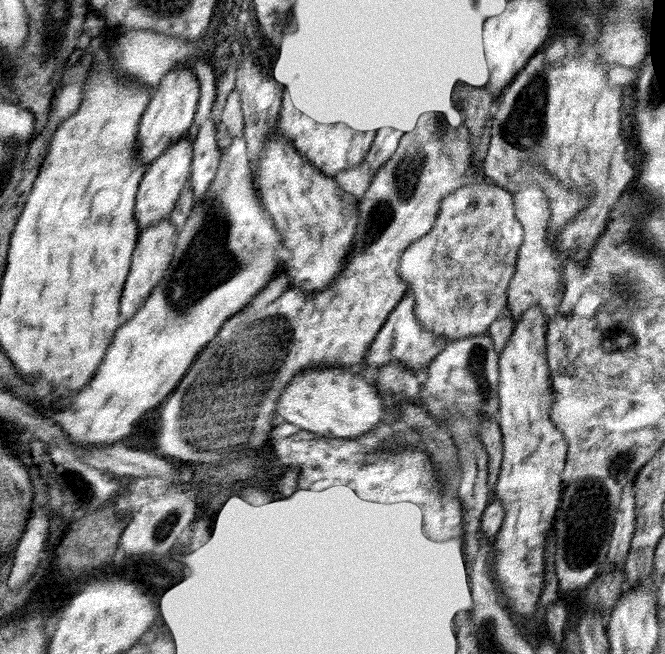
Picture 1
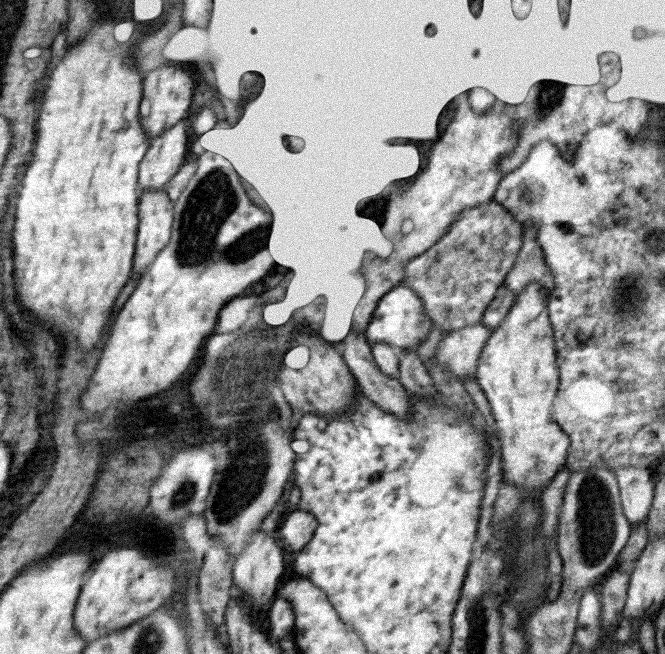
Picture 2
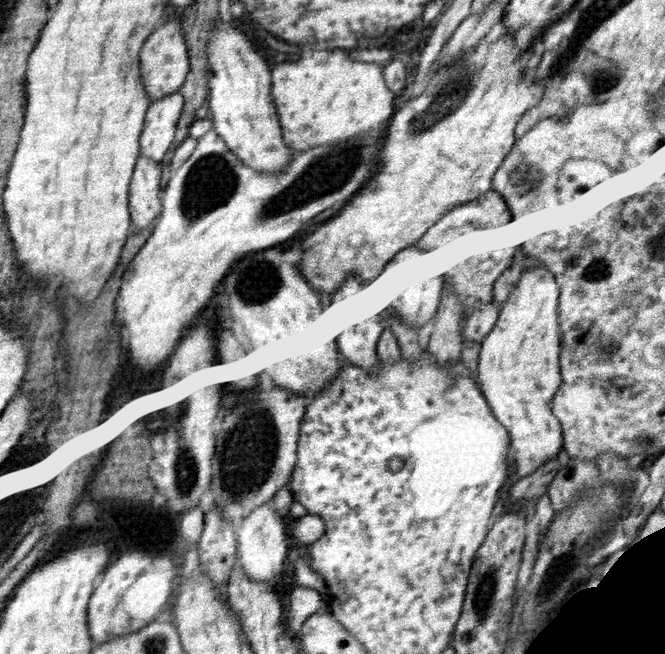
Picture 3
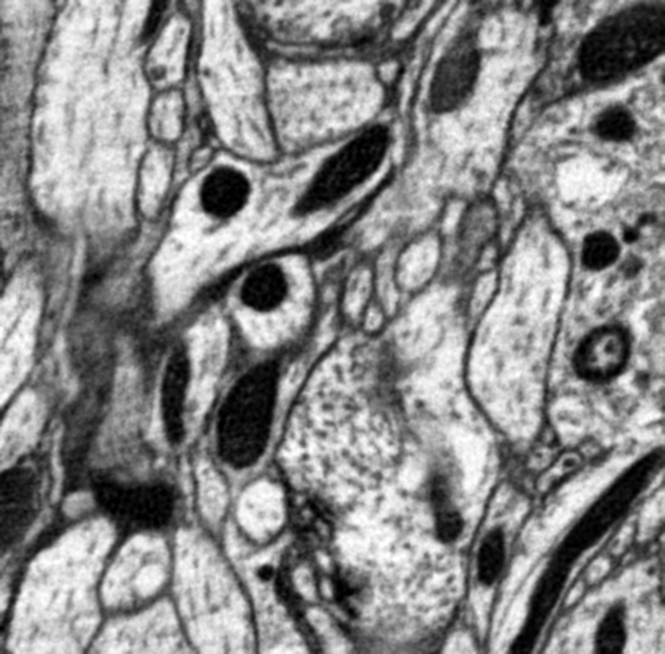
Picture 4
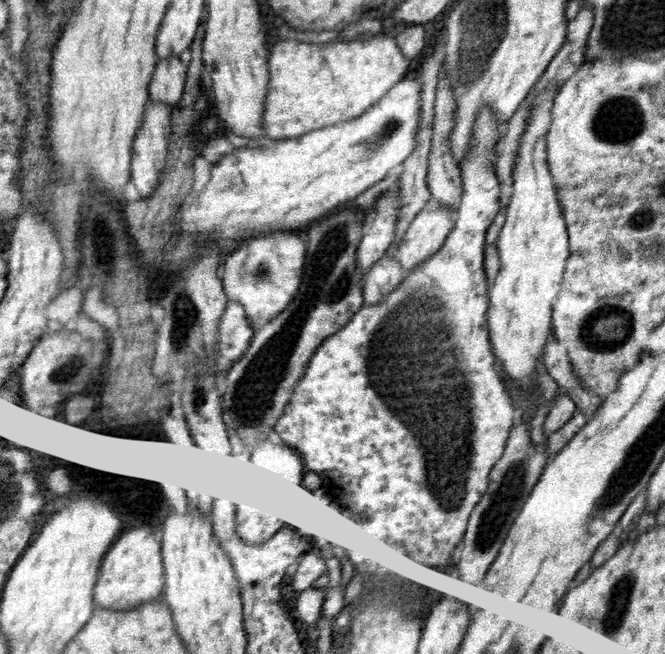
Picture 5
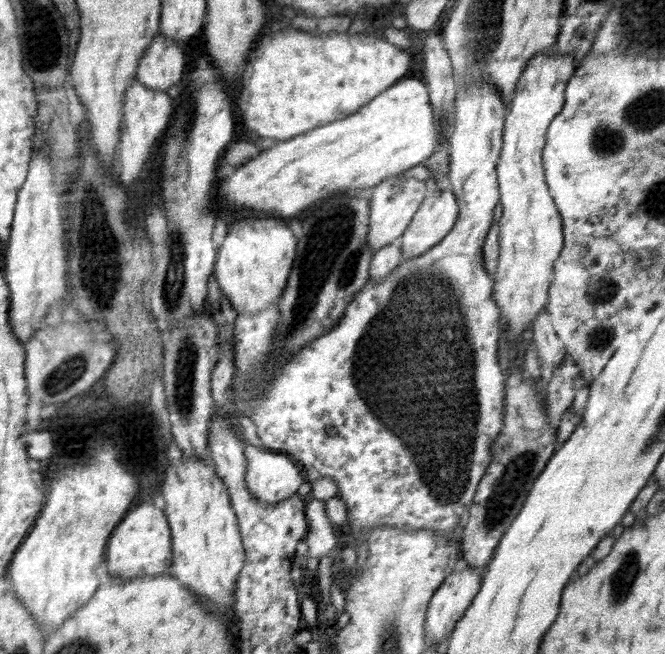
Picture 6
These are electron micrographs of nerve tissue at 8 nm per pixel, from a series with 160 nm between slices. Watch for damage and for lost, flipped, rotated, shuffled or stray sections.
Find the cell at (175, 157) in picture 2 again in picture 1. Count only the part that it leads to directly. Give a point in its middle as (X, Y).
(158, 195)

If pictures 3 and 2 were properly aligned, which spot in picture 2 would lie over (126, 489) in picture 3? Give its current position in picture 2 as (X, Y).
(126, 477)

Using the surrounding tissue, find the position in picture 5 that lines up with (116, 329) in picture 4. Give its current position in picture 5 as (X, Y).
(123, 316)

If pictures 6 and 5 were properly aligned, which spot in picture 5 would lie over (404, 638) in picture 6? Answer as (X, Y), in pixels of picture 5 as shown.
(401, 645)

